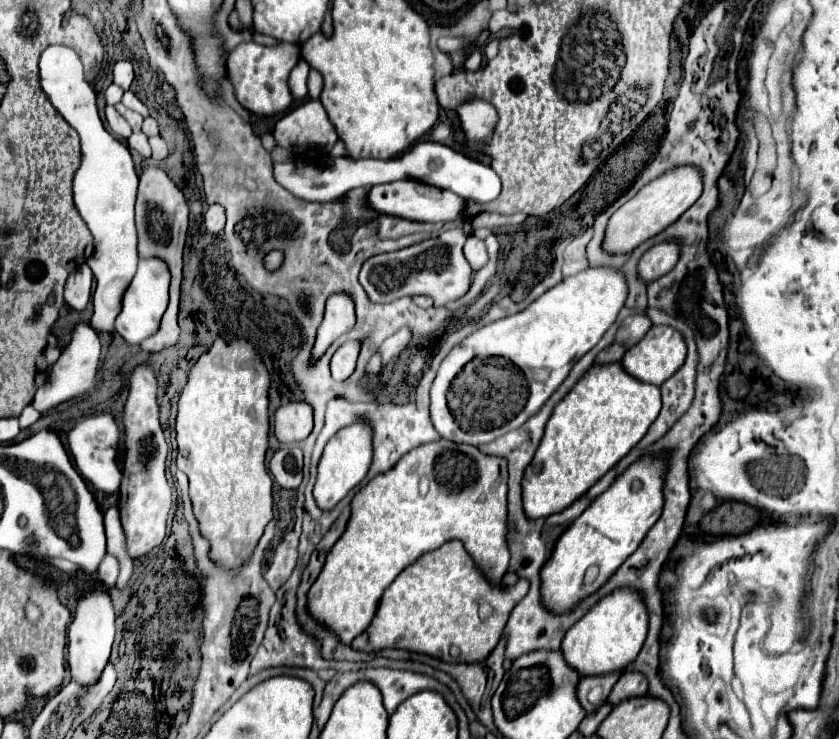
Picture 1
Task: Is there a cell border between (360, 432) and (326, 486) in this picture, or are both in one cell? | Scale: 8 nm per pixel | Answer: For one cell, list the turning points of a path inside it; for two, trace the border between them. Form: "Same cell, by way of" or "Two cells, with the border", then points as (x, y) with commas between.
Same cell, by way of (326, 475)

